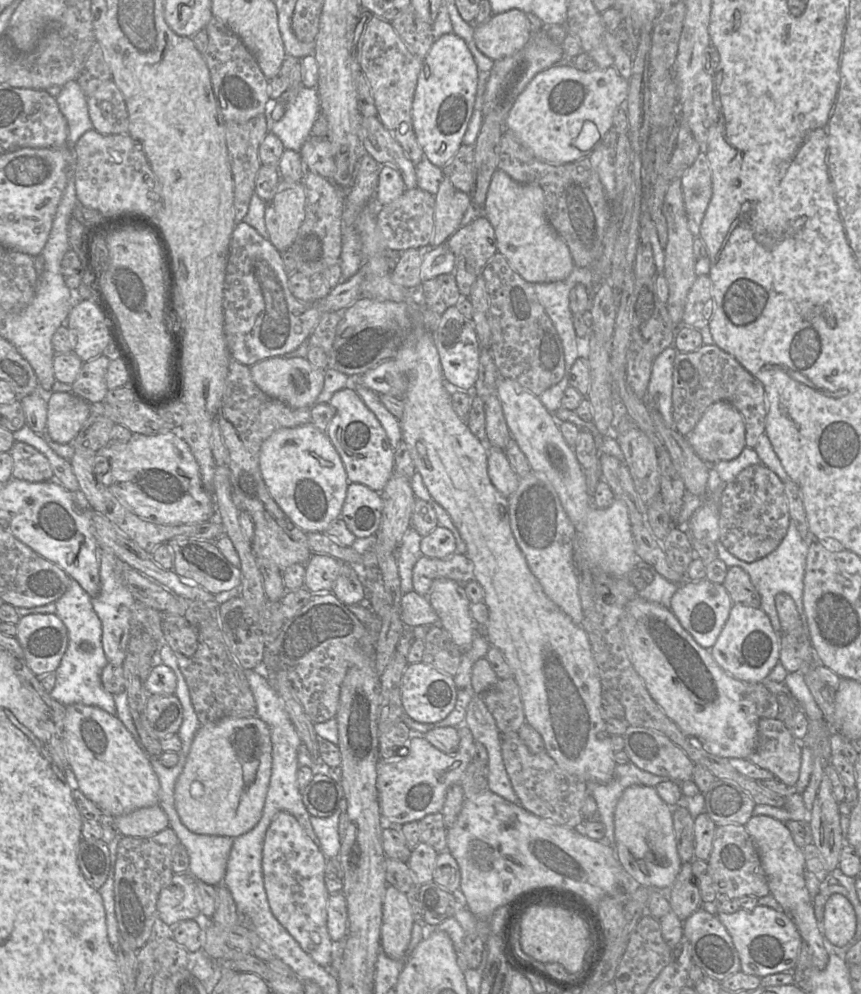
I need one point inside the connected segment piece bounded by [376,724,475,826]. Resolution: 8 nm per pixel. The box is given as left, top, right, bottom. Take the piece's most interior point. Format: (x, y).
(408, 790)

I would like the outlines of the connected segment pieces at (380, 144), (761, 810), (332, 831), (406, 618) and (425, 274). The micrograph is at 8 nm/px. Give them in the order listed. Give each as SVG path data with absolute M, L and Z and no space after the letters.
M377 116L362 117L361 140L366 152L379 164L392 166L400 172L406 189L418 187L416 164Z
M792 793L786 797L786 802L783 807L773 807L770 805L756 804L753 810L753 815L765 815L780 820L785 823L788 820L800 822L804 828L805 844L812 844L812 832L809 825L810 811L805 808L801 794Z
M341 798L336 811L329 817L316 817L310 815L312 828L320 842L322 853L327 859L338 858L341 848L338 833L339 817L347 809L346 799Z
M414 590L402 594L401 620L405 627L440 624L439 617L427 597L419 595Z
M447 243L423 250L423 262L420 269L422 282L442 274L454 273L457 262L457 257Z

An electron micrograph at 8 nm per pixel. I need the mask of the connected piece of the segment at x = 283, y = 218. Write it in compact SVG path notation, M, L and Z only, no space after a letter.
M281 179L274 196L266 202L265 224L270 242L280 252L291 249L306 216L303 182Z

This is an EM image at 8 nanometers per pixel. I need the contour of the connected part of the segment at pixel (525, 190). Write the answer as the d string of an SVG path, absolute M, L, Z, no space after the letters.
M497 169L491 179L483 214L491 223L497 251L527 282L552 283L565 280L574 263L566 242L549 223L545 213L545 195L538 184L521 184Z

